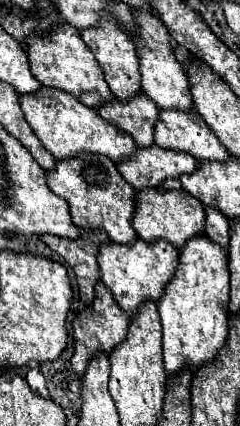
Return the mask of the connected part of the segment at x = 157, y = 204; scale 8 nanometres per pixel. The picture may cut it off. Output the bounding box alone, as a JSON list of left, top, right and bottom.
[133,190,205,250]

